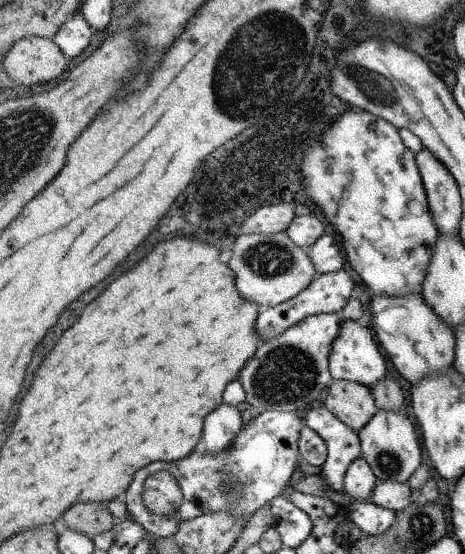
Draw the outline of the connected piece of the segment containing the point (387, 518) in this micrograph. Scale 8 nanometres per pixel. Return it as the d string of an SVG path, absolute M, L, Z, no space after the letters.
M349 502L347 512L347 518L353 522L365 536L384 534L398 523L397 514L394 511L372 503Z

